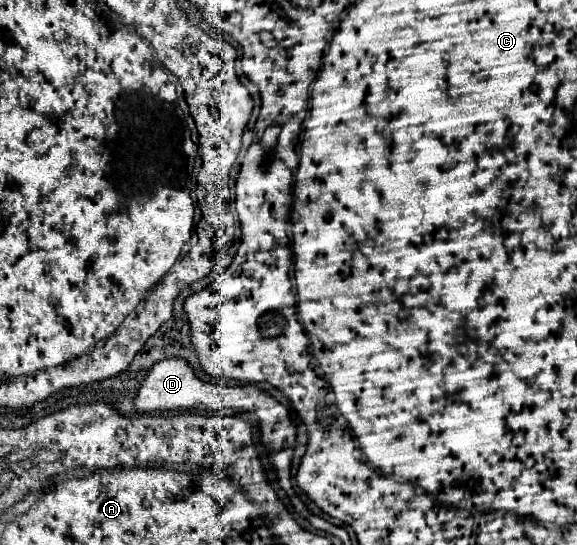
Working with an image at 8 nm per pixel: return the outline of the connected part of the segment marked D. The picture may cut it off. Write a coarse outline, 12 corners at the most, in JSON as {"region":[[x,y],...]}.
{"region":[[186,360],[158,362],[136,412],[214,410],[214,384]]}

